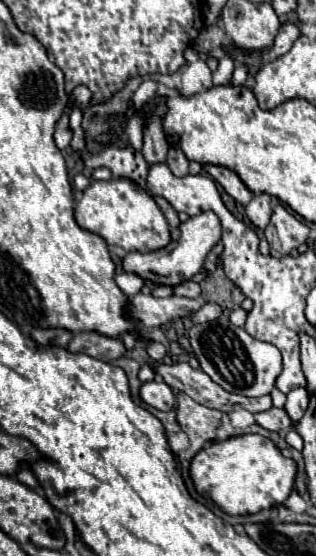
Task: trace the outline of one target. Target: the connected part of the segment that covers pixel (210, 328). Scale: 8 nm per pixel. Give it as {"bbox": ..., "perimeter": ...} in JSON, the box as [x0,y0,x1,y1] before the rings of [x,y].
{"bbox":[188,316,282,396],"perimeter":[[[226,316],[206,324],[194,324],[188,338],[202,370],[228,392],[242,396],[266,396],[272,392],[274,382],[282,372],[280,350],[268,342],[252,338],[244,328],[234,326]]]}

